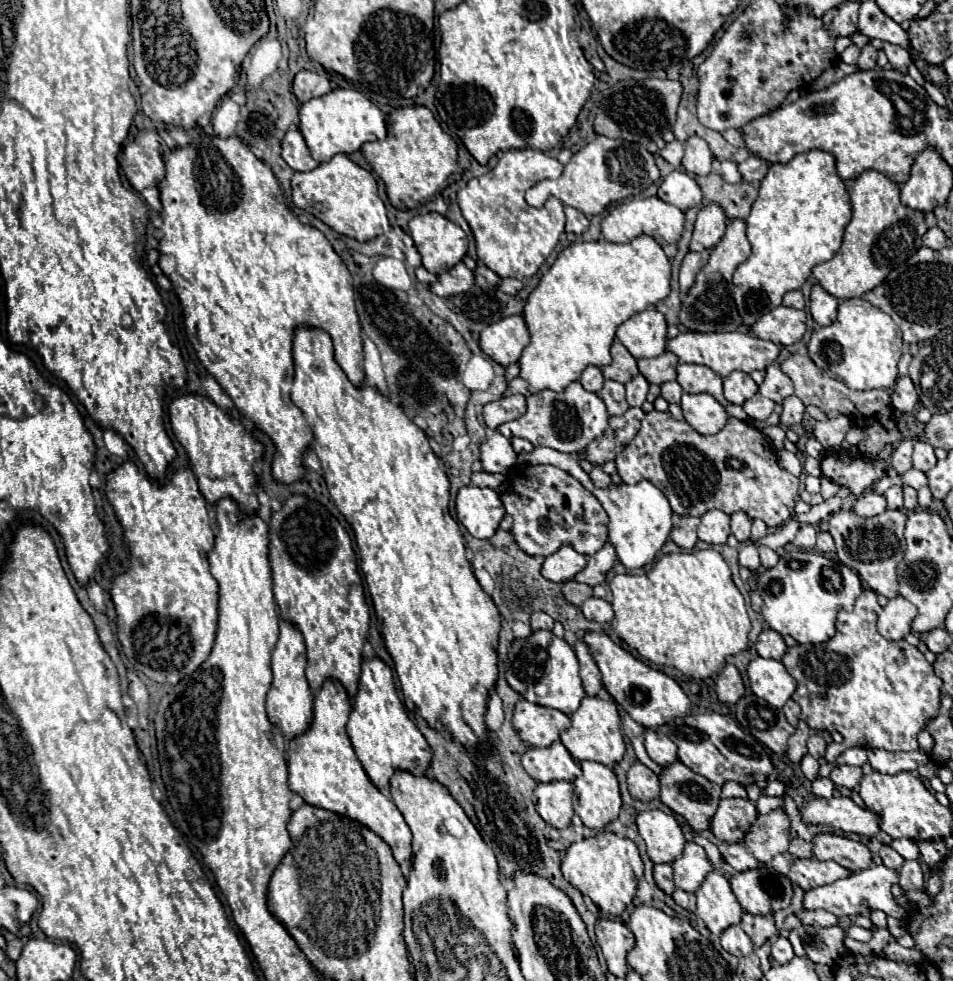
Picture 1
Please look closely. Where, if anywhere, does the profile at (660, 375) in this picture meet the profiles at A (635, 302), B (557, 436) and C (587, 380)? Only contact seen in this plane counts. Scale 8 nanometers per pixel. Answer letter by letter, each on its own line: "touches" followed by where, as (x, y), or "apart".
A: apart
B: apart
C: apart

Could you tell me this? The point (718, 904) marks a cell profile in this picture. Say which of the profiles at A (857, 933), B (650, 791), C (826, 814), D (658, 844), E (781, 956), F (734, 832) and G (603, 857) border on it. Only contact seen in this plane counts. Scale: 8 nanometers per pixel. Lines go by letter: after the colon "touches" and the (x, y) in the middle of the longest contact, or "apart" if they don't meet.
A: apart
B: apart
C: apart
D: apart
E: apart
F: apart
G: apart

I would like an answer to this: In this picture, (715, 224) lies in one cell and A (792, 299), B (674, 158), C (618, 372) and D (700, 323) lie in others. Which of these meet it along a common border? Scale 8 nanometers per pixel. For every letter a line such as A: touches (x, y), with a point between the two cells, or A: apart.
A: apart
B: apart
C: apart
D: touches (723, 234)

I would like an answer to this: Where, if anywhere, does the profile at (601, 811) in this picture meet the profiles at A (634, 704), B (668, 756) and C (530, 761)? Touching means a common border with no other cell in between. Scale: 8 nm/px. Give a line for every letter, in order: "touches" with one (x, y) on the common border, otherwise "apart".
A: apart
B: apart
C: touches (581, 771)

